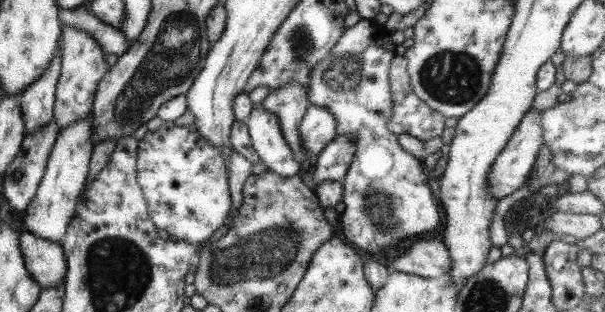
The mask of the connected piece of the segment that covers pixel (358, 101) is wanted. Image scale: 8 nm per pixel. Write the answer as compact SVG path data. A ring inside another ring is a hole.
M359 19L355 26L344 29L329 54L311 71L306 97L309 104L327 109L335 117L337 135L349 135L350 141L354 142L352 161L340 180L343 210L337 215L337 235L349 246L352 244L375 259L387 246L395 246L405 238L419 238L437 230L442 226L443 212L437 200L435 184L422 162L405 152L399 146L397 137L386 129L386 118L391 114L388 68L391 59L400 51L390 41L391 32L372 19Z

